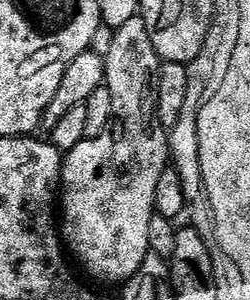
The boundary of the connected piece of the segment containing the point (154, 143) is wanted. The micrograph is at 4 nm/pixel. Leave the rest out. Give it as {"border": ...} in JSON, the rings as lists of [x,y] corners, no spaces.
{"border":[[[137,17],[126,21],[126,25],[115,28],[112,44],[109,45],[108,51],[104,55],[104,82],[103,86],[108,87],[106,98],[112,114],[108,121],[108,126],[100,135],[85,137],[78,145],[74,145],[74,149],[67,152],[62,159],[62,188],[64,192],[60,195],[60,207],[64,210],[64,227],[62,223],[62,239],[66,244],[67,250],[77,255],[84,262],[84,267],[96,279],[101,279],[104,283],[123,284],[132,278],[141,270],[146,256],[149,254],[148,237],[150,235],[150,221],[154,214],[156,202],[154,201],[154,185],[158,183],[158,177],[164,171],[166,164],[169,162],[168,140],[166,138],[165,128],[160,125],[160,116],[156,113],[156,81],[161,65],[160,54],[154,49],[154,45],[150,41],[150,33],[146,29],[143,18]]]}

